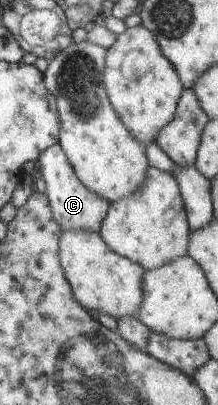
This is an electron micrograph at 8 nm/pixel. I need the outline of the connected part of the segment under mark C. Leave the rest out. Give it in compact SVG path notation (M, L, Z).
M59 143L53 144L40 154L37 163L37 174L42 174L44 177L46 198L49 200L53 219L60 226L61 232L90 230L94 234L100 234L100 226L102 226L102 220L106 218L106 212L110 208L110 203L94 194L94 192L90 192L78 180L78 176L76 176Z

